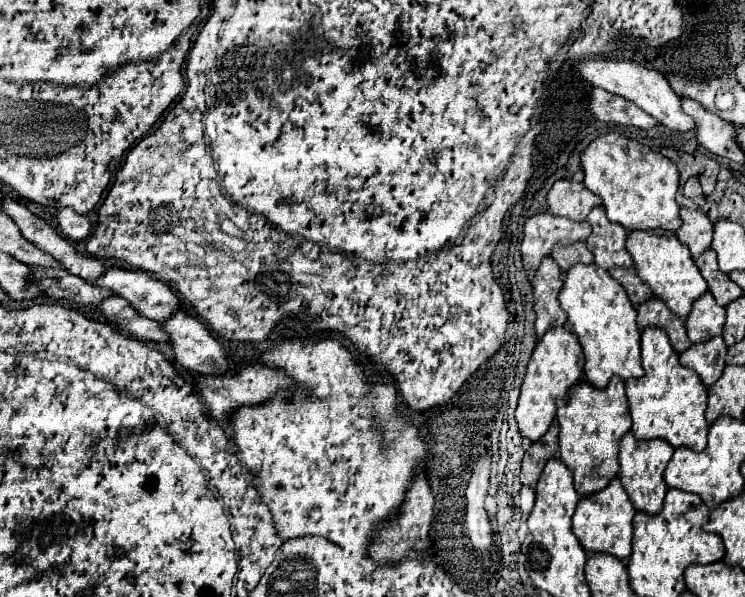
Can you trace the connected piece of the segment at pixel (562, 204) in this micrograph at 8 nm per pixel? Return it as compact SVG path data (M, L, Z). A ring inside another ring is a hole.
M557 180L547 196L549 212L555 216L565 216L575 222L583 222L591 208L601 204L601 198L591 194L585 184L571 180Z

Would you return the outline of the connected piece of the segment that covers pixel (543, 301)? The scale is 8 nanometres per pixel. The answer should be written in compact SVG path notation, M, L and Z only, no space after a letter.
M543 258L539 270L533 276L533 296L535 296L535 332L541 338L547 330L565 326L567 316L559 306L559 292L563 288L561 270L555 266L553 258Z

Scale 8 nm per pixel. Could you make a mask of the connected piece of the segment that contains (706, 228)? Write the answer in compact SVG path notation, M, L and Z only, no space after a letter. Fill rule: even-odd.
M681 208L683 226L677 230L679 242L687 244L693 258L699 258L705 250L711 248L713 238L713 222L703 210L687 210Z

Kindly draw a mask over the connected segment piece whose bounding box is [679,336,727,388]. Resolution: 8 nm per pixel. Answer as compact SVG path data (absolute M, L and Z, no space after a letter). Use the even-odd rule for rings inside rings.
M721 336L711 338L711 342L705 344L693 344L689 350L685 350L679 360L683 366L695 370L703 384L709 388L719 380L719 374L723 374L725 368L725 354L727 344Z

